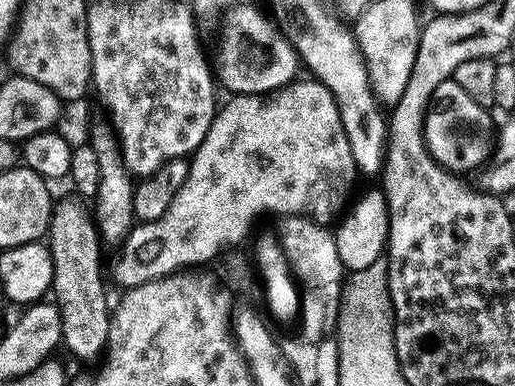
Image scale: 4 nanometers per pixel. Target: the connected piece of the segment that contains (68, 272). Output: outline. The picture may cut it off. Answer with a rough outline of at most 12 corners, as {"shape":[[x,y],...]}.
{"shape":[[63,201],[45,234],[62,344],[104,352],[112,310],[92,214]]}

